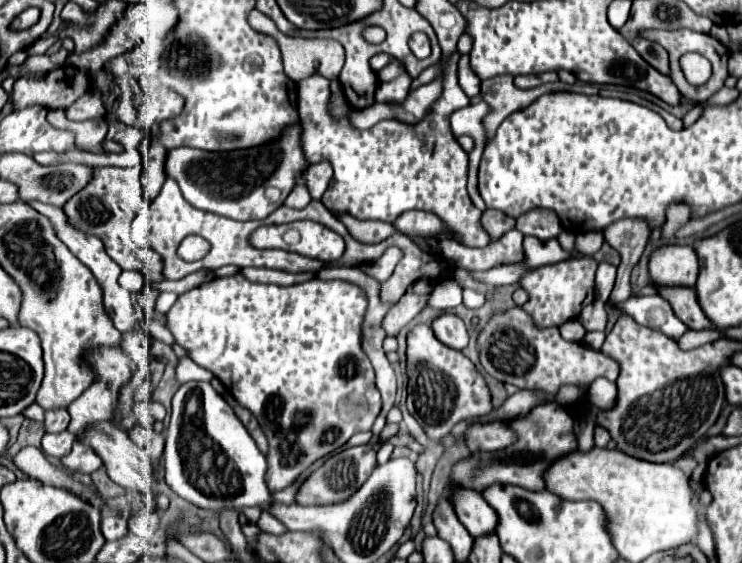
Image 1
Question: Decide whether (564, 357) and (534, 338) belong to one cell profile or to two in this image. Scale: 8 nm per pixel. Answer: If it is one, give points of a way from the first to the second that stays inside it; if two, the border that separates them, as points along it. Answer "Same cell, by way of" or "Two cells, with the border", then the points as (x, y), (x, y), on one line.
Same cell, by way of (549, 350)

